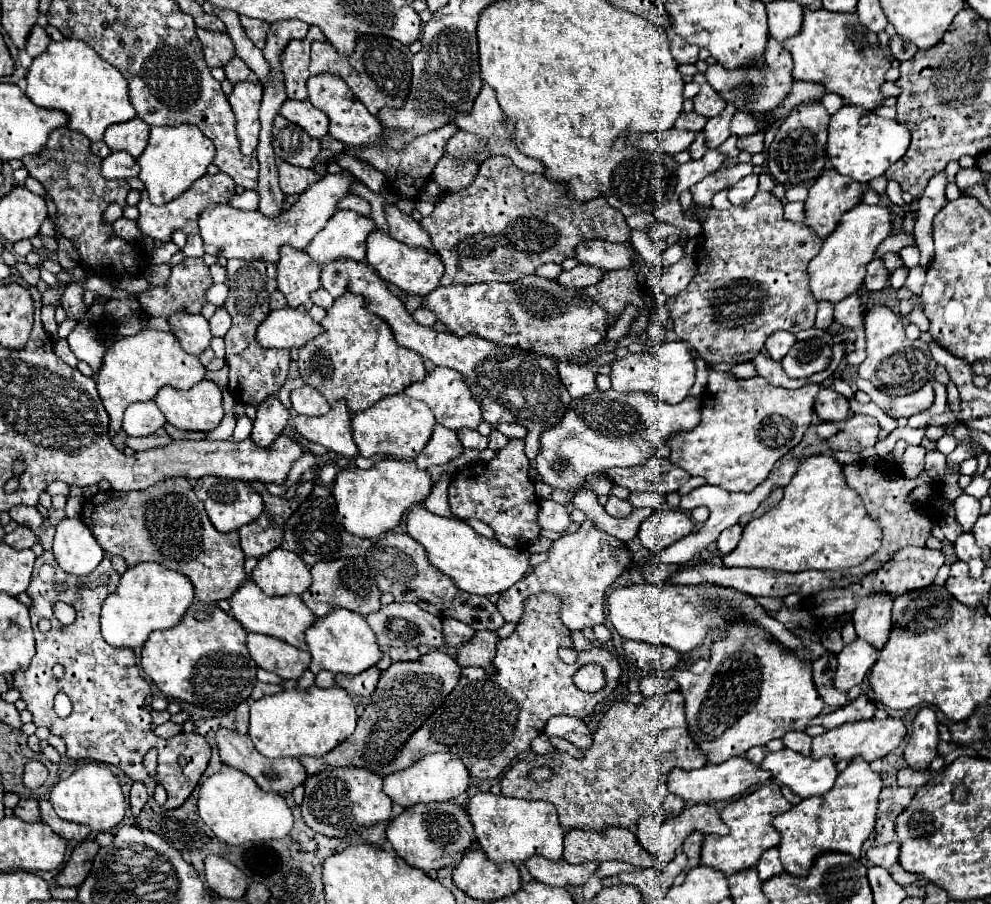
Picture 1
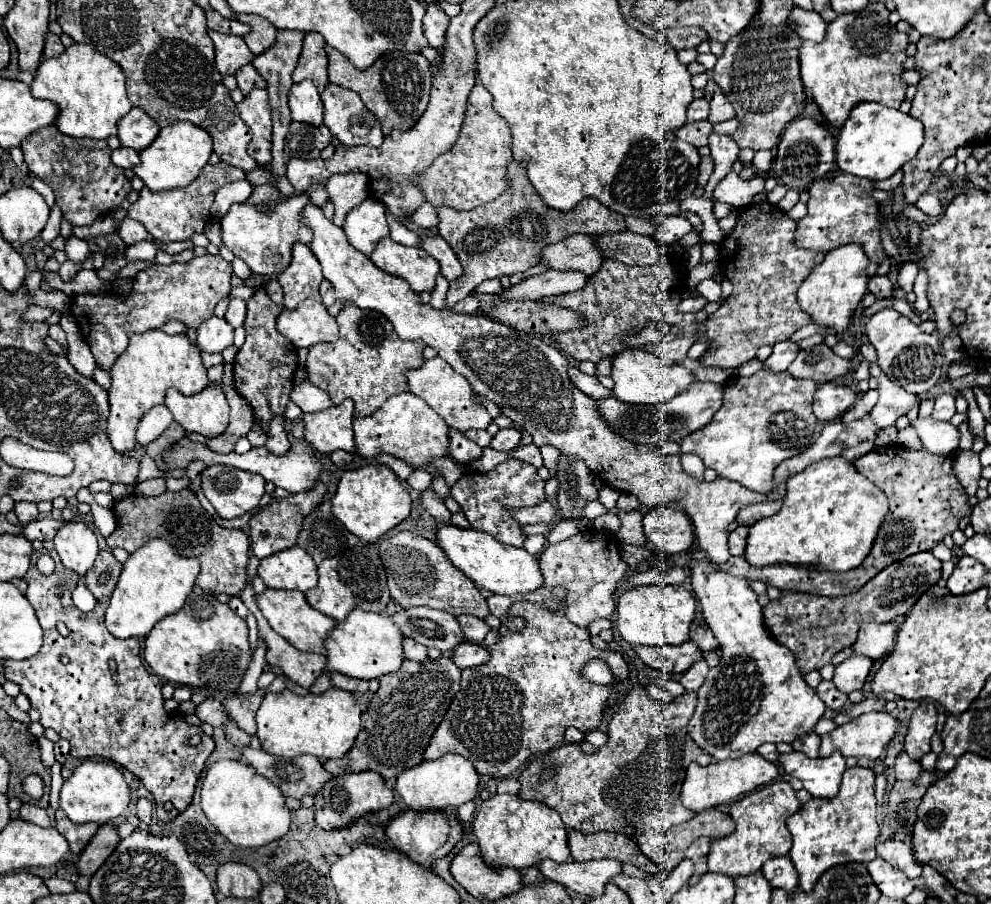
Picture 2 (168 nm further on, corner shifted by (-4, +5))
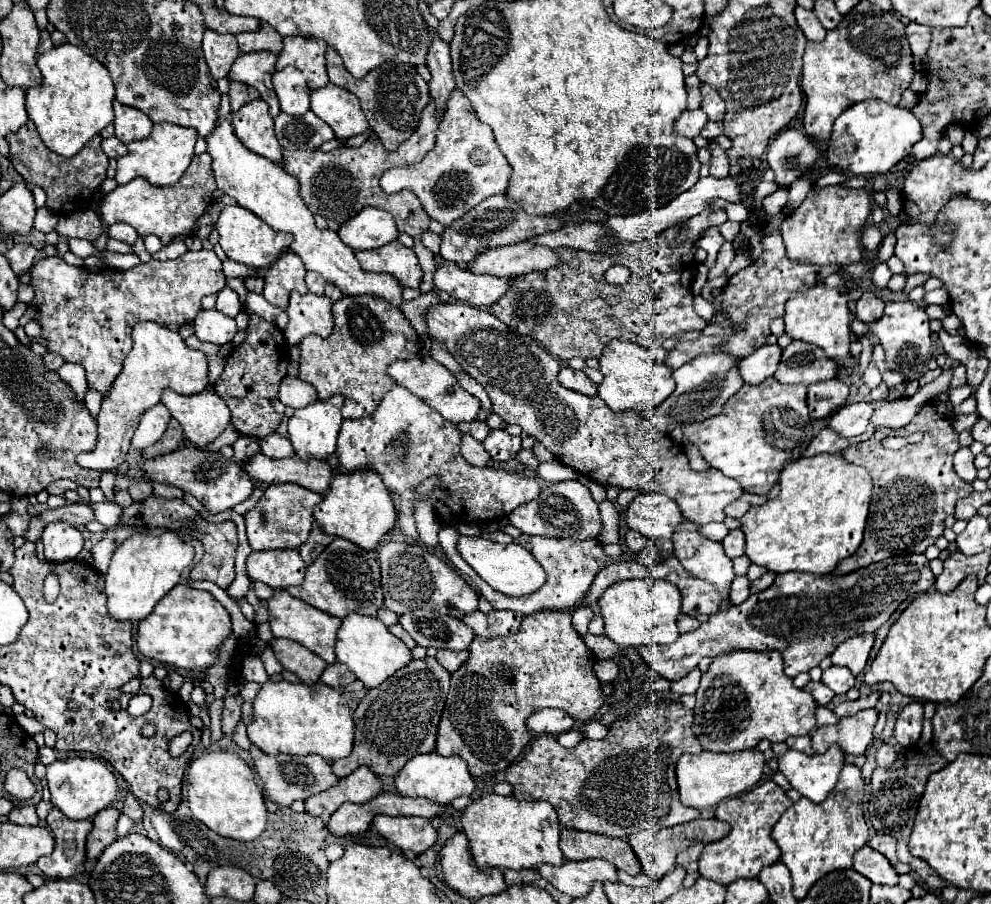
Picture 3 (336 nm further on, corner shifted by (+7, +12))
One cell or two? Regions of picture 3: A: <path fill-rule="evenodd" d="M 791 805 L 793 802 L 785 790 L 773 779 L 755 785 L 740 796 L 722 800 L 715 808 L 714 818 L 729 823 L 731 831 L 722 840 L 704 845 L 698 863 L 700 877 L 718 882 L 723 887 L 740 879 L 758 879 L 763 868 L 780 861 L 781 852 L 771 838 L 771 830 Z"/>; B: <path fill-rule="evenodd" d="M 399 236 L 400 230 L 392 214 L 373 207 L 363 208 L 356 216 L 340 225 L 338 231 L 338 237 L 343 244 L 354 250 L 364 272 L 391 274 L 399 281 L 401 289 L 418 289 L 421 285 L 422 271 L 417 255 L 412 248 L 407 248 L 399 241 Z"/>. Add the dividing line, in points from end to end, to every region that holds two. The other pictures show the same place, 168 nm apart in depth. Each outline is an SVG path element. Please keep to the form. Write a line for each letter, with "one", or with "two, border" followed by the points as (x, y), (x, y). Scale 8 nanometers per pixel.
A: one
B: two, border (397, 239), (392, 239), (372, 249), (354, 250)

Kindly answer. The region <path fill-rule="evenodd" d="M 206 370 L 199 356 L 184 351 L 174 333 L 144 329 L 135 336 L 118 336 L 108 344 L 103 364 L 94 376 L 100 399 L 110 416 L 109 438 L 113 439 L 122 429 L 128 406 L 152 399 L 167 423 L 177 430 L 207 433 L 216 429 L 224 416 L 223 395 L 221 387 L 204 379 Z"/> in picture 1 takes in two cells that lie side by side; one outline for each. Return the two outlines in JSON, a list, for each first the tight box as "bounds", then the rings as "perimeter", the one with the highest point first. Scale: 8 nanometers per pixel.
[{"bounds":[94,329,206,439],"perimeter":[[[144,329],[135,336],[118,336],[116,341],[108,344],[103,364],[94,376],[100,399],[110,416],[109,438],[113,439],[122,429],[128,406],[152,400],[165,386],[188,390],[206,378],[206,370],[199,356],[184,351],[174,333]]]},{"bounds":[153,379,224,433],"perimeter":[[[204,379],[185,391],[165,386],[159,390],[153,400],[166,417],[167,423],[177,430],[207,433],[216,429],[222,422],[224,416],[222,396],[221,387],[219,388],[211,380]]]}]

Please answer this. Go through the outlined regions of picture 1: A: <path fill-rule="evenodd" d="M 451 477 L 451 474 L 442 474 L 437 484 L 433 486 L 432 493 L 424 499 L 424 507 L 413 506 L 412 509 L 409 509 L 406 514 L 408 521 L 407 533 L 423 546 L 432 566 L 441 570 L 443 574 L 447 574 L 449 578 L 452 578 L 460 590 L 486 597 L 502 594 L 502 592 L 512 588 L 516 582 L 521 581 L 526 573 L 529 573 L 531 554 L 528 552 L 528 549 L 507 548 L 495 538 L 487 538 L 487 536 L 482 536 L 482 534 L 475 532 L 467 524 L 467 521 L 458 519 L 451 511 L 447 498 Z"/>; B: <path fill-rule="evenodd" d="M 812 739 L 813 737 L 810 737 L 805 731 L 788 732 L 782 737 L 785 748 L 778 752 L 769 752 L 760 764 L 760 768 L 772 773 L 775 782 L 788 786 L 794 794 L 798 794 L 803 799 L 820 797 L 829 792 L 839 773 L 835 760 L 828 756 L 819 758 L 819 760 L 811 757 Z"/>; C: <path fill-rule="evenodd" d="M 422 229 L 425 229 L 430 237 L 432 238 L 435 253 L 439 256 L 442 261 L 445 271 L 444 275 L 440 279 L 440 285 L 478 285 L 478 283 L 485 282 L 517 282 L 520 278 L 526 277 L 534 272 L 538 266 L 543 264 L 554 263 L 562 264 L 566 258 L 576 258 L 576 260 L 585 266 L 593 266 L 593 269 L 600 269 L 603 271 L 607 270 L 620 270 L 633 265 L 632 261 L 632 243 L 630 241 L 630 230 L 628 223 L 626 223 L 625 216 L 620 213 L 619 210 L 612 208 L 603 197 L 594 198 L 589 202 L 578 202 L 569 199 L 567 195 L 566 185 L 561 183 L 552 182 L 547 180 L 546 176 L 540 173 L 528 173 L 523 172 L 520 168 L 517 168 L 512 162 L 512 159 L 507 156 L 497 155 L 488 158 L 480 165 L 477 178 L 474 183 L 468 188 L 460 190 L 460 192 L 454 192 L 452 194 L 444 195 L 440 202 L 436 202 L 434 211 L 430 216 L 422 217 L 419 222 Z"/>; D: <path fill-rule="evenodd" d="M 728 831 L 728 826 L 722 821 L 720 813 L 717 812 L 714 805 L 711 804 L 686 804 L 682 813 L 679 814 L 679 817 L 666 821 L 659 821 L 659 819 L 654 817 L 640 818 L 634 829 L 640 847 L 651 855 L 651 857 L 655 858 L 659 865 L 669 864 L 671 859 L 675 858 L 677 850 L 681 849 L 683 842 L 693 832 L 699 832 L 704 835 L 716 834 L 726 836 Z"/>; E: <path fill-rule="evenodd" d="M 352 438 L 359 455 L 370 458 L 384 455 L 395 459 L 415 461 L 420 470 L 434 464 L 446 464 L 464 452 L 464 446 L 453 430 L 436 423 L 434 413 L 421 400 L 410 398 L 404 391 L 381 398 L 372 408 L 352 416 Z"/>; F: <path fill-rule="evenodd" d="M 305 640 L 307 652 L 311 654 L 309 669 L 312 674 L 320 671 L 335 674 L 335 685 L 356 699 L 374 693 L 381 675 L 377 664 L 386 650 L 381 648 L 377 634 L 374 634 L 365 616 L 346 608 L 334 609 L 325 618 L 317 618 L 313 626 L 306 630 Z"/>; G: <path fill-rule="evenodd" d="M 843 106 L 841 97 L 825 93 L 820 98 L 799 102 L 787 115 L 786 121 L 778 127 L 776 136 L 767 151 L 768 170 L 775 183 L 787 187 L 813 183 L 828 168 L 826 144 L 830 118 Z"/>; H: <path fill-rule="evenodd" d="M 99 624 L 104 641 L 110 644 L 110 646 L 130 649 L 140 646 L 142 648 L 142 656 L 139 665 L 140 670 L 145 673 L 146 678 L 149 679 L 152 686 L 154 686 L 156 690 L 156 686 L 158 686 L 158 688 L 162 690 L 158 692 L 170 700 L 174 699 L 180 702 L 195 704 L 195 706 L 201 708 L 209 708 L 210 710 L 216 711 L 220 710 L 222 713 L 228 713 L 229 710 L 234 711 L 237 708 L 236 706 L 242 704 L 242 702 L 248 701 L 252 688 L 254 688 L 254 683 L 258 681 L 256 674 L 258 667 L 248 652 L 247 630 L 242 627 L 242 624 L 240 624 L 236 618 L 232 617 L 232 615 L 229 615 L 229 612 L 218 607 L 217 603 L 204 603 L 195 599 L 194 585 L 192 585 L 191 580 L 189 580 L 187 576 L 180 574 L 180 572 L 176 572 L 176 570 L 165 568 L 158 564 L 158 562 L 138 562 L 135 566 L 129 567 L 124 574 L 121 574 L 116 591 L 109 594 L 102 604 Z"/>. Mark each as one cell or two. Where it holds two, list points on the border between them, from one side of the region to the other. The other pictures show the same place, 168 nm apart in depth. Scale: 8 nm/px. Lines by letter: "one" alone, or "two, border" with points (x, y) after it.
A: two, border (424, 507), (437, 515), (444, 515), (448, 518), (456, 517)
B: two, border (785, 748), (793, 749), (810, 757)
C: two, border (628, 242), (615, 243), (597, 238), (585, 239), (573, 249), (574, 256)
D: one
E: two, border (437, 424), (425, 446), (414, 460)
F: two, border (376, 667), (370, 667), (354, 675), (345, 673), (337, 673), (335, 675)
G: two, border (799, 105), (817, 102), (830, 117)
H: two, border (195, 599), (173, 626), (162, 630), (154, 630), (143, 643), (143, 647)

